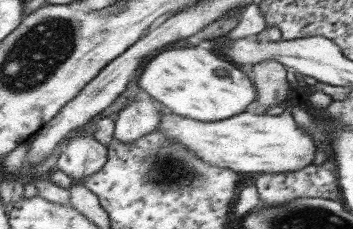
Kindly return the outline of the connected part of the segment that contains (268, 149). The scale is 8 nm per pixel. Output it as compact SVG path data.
M287 109L278 115L240 113L227 120L204 122L188 117L178 116L176 113L167 111L158 128L173 141L178 141L186 145L188 149L194 151L203 161L209 165L217 165L223 169L231 169L235 173L242 173L248 177L262 173L296 172L298 169L311 164L314 150L313 142L309 136L305 136L302 128L295 124L291 118L291 109Z

